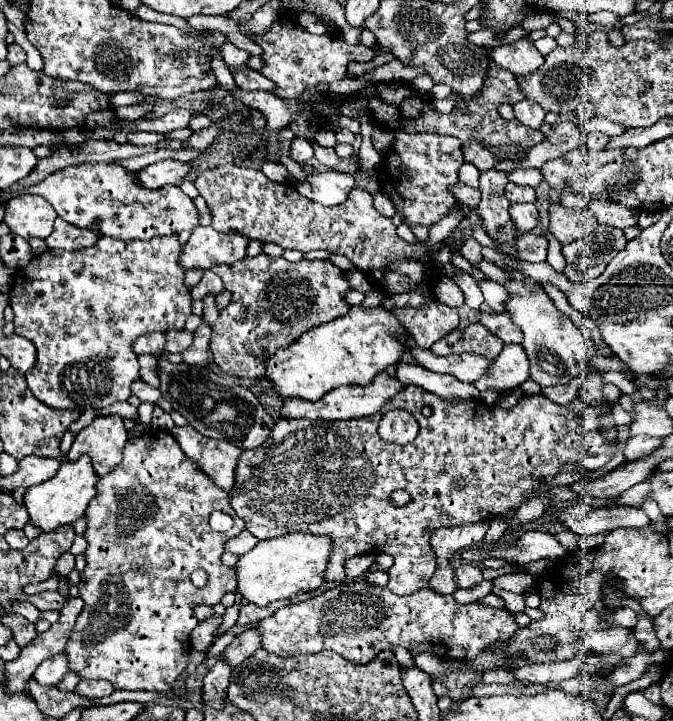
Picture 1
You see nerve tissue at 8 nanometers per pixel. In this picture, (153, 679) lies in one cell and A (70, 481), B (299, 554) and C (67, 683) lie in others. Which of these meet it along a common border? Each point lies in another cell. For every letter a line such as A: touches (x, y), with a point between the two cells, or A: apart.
A: touches (92, 497)
B: touches (236, 578)
C: touches (75, 673)

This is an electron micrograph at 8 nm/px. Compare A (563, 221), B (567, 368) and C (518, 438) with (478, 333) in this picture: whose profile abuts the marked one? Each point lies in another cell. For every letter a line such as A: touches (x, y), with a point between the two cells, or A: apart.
A: apart
B: apart
C: apart

